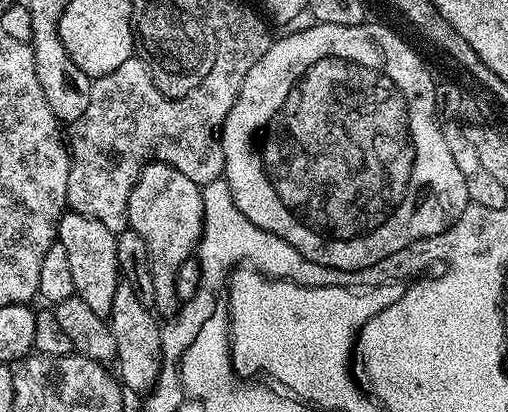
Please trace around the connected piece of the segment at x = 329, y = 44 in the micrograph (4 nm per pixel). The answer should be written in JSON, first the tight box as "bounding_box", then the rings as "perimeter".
{"bounding_box":[220,22,469,272],"perimeter":[[[365,22],[358,26],[330,26],[329,24],[313,23],[306,30],[301,32],[288,32],[284,34],[281,40],[273,39],[269,43],[266,54],[262,54],[262,58],[258,58],[258,62],[254,62],[254,67],[250,69],[250,74],[246,74],[246,82],[242,82],[242,90],[238,94],[238,98],[234,102],[234,106],[230,110],[230,114],[224,119],[222,135],[220,136],[220,144],[224,148],[224,175],[223,179],[227,180],[234,202],[238,206],[238,210],[242,210],[242,214],[246,214],[246,218],[250,218],[250,222],[254,222],[254,226],[258,226],[262,230],[266,230],[270,234],[278,234],[278,238],[282,238],[286,242],[290,242],[290,246],[294,246],[294,250],[298,250],[298,254],[302,254],[306,258],[310,258],[310,262],[318,262],[318,266],[326,266],[327,268],[336,267],[338,270],[346,270],[347,272],[356,271],[373,261],[380,261],[385,256],[396,252],[396,248],[404,248],[404,244],[411,244],[419,239],[430,238],[432,235],[442,234],[451,228],[457,218],[459,218],[469,206],[468,191],[466,190],[466,178],[462,178],[462,170],[458,170],[458,166],[454,163],[454,158],[450,154],[450,149],[446,147],[446,138],[444,137],[444,129],[438,123],[437,110],[435,106],[435,88],[437,81],[432,80],[432,76],[428,73],[428,68],[424,65],[424,60],[399,36],[396,32],[391,32],[384,24],[372,24],[373,22]]]}

